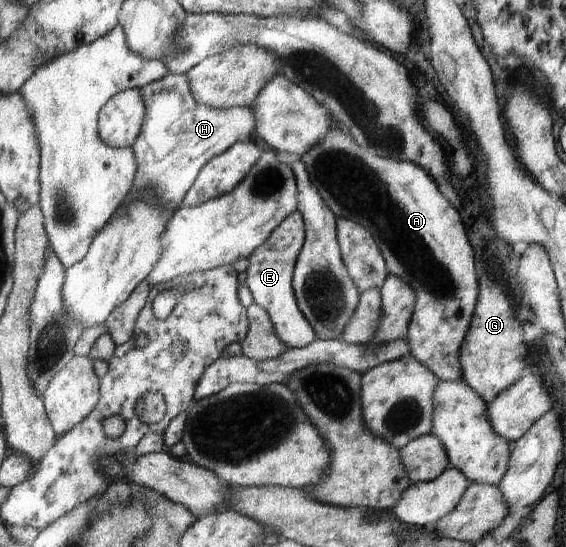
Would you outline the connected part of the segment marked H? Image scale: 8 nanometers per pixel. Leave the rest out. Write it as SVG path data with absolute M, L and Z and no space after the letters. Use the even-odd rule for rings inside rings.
M168 73L166 77L149 83L139 91L143 93L146 103L146 121L132 147L138 161L138 173L120 207L122 209L148 193L152 197L160 197L160 201L164 201L168 207L177 209L203 167L212 158L230 150L235 143L251 141L259 125L254 108L216 109L200 104L191 91L188 74Z

